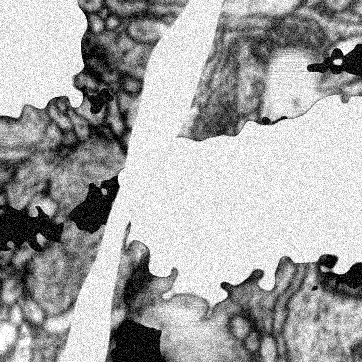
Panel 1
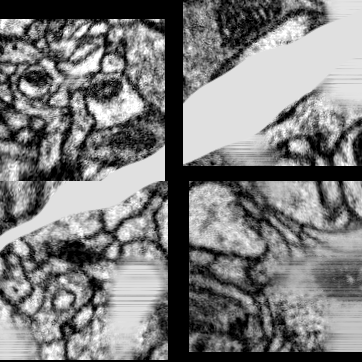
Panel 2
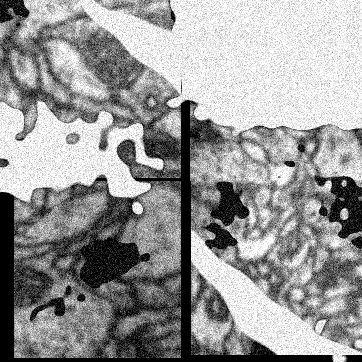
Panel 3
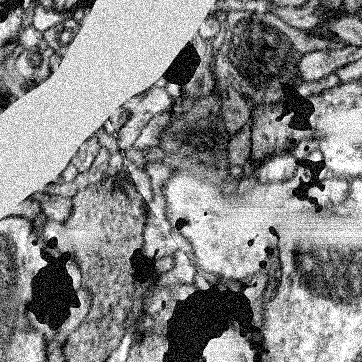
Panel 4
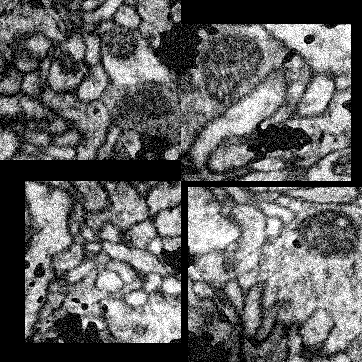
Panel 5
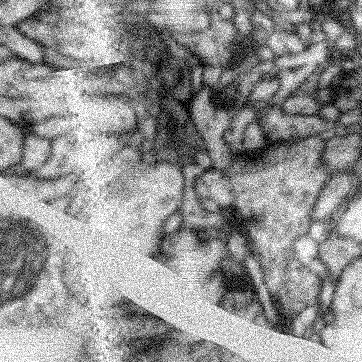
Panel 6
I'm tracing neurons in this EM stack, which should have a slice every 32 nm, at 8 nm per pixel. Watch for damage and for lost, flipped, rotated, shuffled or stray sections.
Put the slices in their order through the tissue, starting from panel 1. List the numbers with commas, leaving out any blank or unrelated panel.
1, 4, 6, 3, 2, 5

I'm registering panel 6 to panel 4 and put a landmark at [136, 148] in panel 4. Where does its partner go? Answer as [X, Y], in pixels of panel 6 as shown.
[208, 162]

